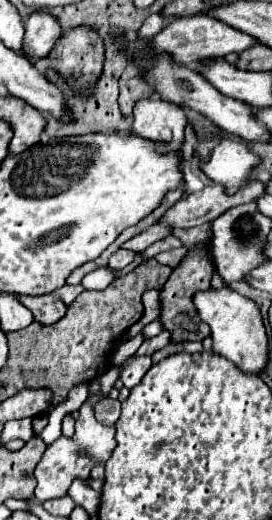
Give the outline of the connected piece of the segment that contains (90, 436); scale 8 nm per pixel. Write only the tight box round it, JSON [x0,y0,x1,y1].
[35,366,119,504]

